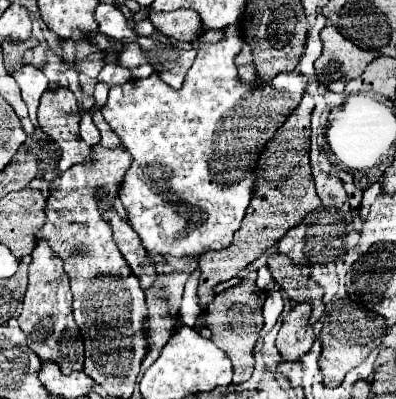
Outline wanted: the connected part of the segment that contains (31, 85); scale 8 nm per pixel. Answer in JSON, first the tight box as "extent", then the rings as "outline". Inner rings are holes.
{"extent":[17,66,47,124],"outline":[[[29,66],[29,70],[25,70],[25,76],[19,76],[17,78],[17,84],[21,88],[21,96],[29,108],[29,118],[31,122],[35,124],[37,118],[37,106],[39,106],[39,98],[41,94],[47,90],[47,78],[41,70],[35,70],[35,66]]]}

